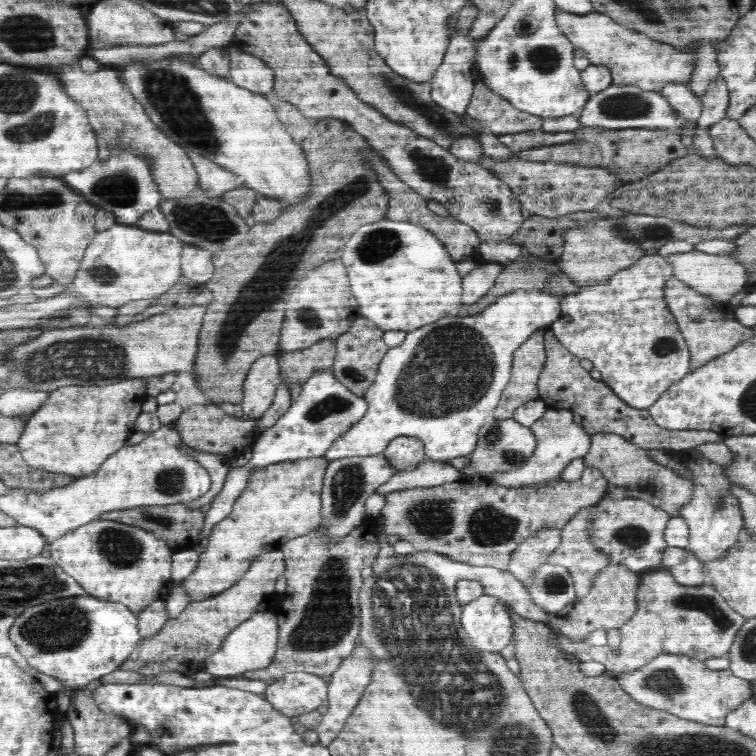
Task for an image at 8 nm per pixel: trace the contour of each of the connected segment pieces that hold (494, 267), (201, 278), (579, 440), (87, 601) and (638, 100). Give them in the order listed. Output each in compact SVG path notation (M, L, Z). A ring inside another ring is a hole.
M485 262L468 272L463 278L462 303L465 306L476 304L492 289L503 269L499 263Z
M185 245L181 257L181 275L184 281L207 283L212 279L215 267L213 252L194 245Z
M547 409L530 429L536 437L536 450L521 467L507 473L496 473L492 481L500 486L519 487L554 480L561 480L566 465L574 458L582 458L590 448L590 433L584 433L582 424L574 422L572 412L564 409Z
M87 594L72 598L57 598L43 602L38 606L29 606L23 610L21 615L18 615L10 627L9 637L32 669L43 672L49 678L53 676L63 686L67 686L63 688L63 691L57 693L59 712L65 713L74 690L92 686L105 674L110 674L118 669L132 654L141 640L137 624L138 617L126 605Z
M612 83L606 90L598 92L588 99L578 114L580 127L599 126L605 129L665 129L674 134L687 134L694 137L696 121L686 121L678 115L668 103L666 97L656 91L645 91L634 85L617 85Z

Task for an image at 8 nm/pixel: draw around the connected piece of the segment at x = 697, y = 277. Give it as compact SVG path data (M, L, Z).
M693 249L689 252L668 255L666 260L672 266L674 278L685 282L688 287L694 290L700 290L714 303L728 305L736 294L747 289L749 273L734 255L711 255Z

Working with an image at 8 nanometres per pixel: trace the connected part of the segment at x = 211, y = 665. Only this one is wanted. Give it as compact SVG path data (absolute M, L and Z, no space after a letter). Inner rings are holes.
M272 606L266 611L254 613L230 631L220 648L205 660L204 670L213 676L230 678L240 677L249 670L266 668L274 658L278 635L277 612L274 612Z

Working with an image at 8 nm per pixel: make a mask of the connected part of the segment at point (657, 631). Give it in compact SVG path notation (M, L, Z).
M666 568L650 570L640 577L635 601L635 613L619 628L619 647L614 651L607 644L588 650L590 661L602 663L605 670L615 676L640 670L661 654L686 655L701 661L726 657L736 634L747 620L732 610L711 584L678 584L671 571Z

